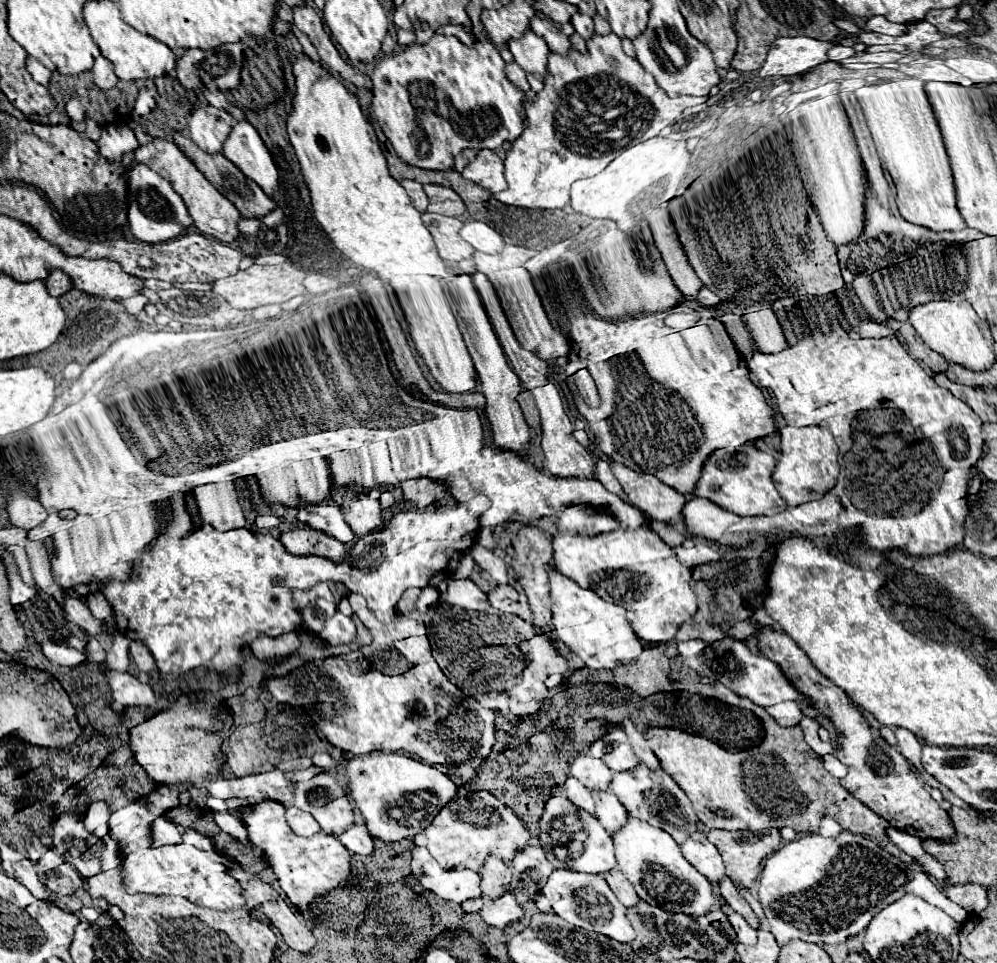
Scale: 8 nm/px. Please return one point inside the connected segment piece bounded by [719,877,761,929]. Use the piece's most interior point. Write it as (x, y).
(732, 895)

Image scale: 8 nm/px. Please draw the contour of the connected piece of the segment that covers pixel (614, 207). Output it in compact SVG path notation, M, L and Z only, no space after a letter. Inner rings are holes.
M653 137L625 149L595 177L575 181L571 185L571 207L573 211L593 219L611 219L627 231L631 219L643 217L653 207L659 207L677 195L687 169L689 151L685 149L685 141Z

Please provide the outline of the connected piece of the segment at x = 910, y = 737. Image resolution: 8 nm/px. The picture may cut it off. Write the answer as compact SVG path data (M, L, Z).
M901 727L897 728L895 734L901 755L903 755L903 757L905 757L909 763L913 763L913 767L915 767L917 771L923 771L921 761L919 761L922 756L923 745L919 739L915 737L915 735L913 735L913 733L911 733L909 730Z

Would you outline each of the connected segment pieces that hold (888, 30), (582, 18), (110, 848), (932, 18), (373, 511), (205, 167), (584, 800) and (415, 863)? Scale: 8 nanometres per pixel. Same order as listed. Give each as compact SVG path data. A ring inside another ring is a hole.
M877 15L877 17L871 17L871 19L867 21L867 27L865 27L865 29L867 29L867 31L875 31L875 33L883 33L883 35L893 35L893 37L897 37L897 35L901 35L901 33L907 31L907 25L891 23L891 21L887 21L885 17Z
M575 13L571 17L571 23L575 27L575 31L583 37L583 39L591 39L595 35L593 31L593 19L589 15L583 15L583 13Z
M107 835L103 841L105 841L105 851L103 851L103 855L101 855L101 869L107 871L107 869L115 869L115 867L119 867L121 857L119 857L115 839L113 839L111 835Z
M951 7L951 9L937 9L937 11L929 11L925 21L933 23L941 35L967 35L967 33L973 33L977 31L977 25L975 23L967 23L967 21L961 21L957 17L957 7Z
M347 499L343 503L343 515L349 527L353 529L355 535L367 535L373 531L381 531L385 527L383 521L383 509L379 501L369 501L369 499Z
M175 133L175 143L179 145L179 149L183 149L183 151L187 153L187 157L189 157L191 161L195 161L197 169L213 183L213 187L215 187L221 195L225 195L225 197L239 209L241 217L257 217L257 219L261 219L265 213L269 213L269 211L275 209L275 201L271 201L255 181L247 179L247 177L245 177L229 159L225 159L221 153L209 155L209 153L201 151L197 145L193 145L193 141L189 141L189 139L187 139L185 135L181 135L181 133Z
M567 777L567 781L563 785L565 785L565 795L569 801L573 801L577 807L593 813L591 791L585 785L581 785L581 781L577 781L575 777Z
M425 847L413 849L411 869L417 881L423 885L423 889L434 892L441 899L461 904L467 899L481 897L481 877L477 873L469 869L441 869L441 865L431 857L431 853Z

